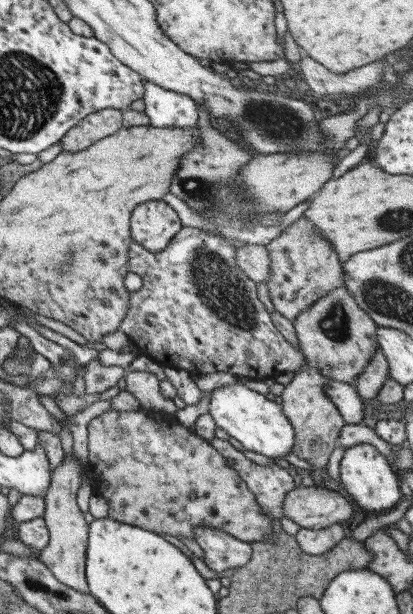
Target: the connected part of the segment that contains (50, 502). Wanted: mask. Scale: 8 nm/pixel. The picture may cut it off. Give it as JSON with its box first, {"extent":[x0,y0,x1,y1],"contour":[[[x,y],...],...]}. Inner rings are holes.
{"extent":[39,456,88,594],"contour":[[[63,456],[63,462],[51,471],[51,484],[45,490],[44,511],[42,518],[48,532],[47,544],[39,551],[41,561],[54,578],[64,586],[80,593],[87,594],[85,584],[84,560],[87,542],[88,524],[83,519],[83,513],[75,504],[75,494],[79,488],[79,472],[84,464],[74,456]]]}

